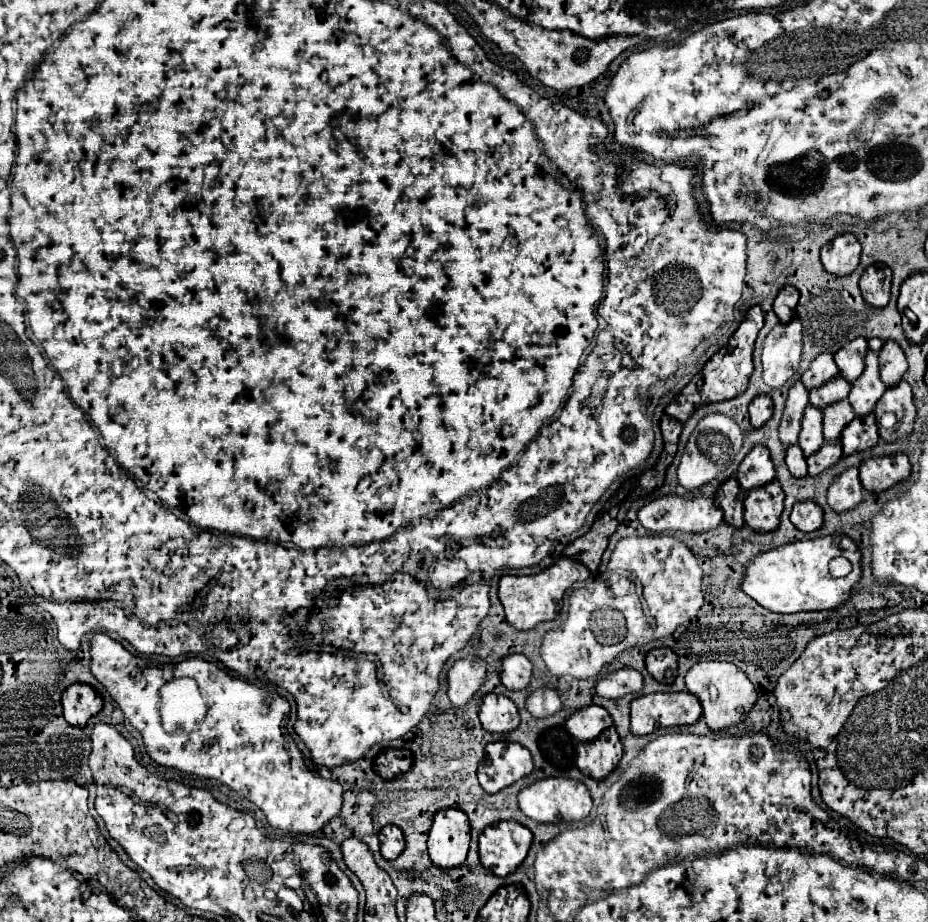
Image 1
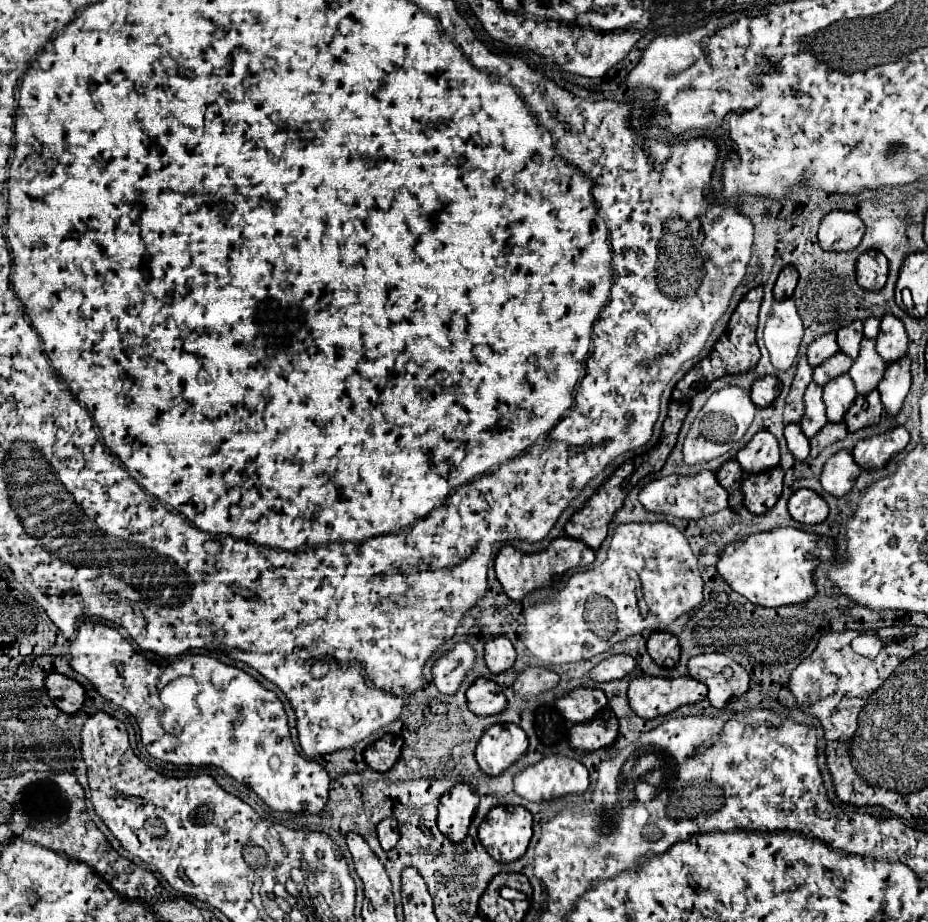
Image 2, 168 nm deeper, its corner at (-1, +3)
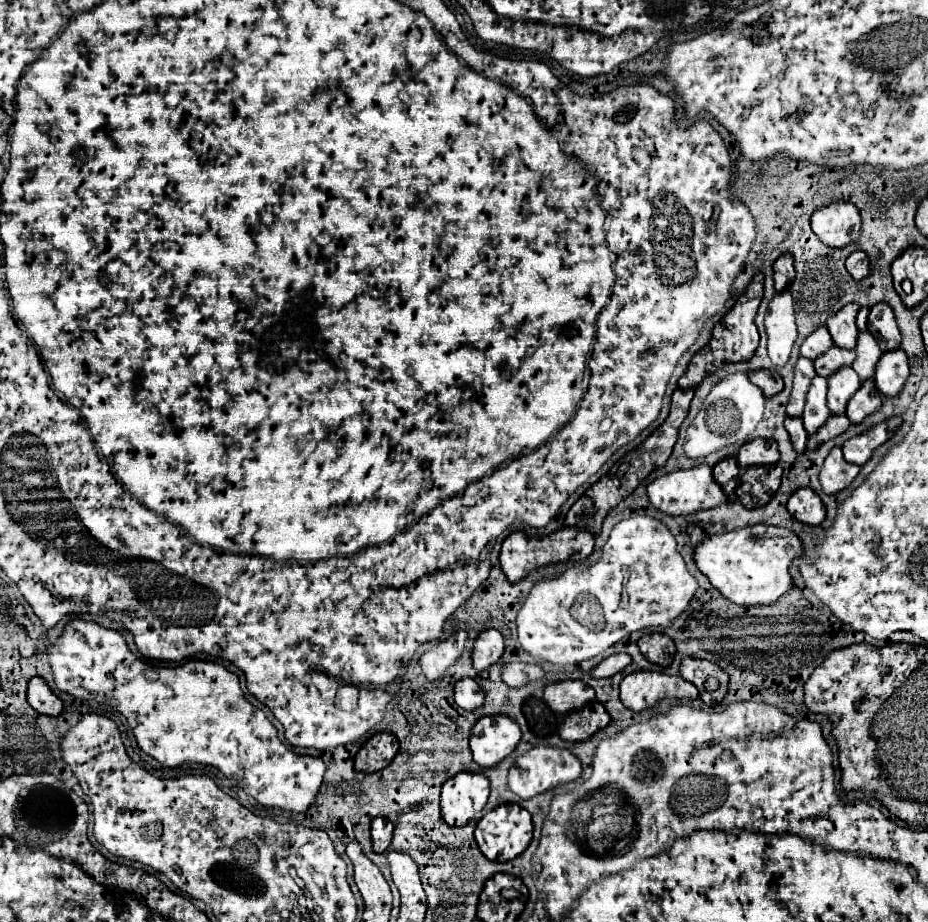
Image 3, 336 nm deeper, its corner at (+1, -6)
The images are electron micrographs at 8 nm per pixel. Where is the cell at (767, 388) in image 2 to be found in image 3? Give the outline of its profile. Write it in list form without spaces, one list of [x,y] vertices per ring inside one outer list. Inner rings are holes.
[[[749,370],[749,380],[755,382],[765,396],[775,396],[783,390],[783,378],[775,370]]]

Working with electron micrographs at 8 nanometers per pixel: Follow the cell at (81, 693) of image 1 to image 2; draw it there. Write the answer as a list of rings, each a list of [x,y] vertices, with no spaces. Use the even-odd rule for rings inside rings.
[[[51,673],[47,677],[47,689],[49,689],[49,695],[53,697],[55,705],[67,715],[77,713],[87,699],[85,687],[81,683],[77,683],[75,679],[69,679],[65,675]]]

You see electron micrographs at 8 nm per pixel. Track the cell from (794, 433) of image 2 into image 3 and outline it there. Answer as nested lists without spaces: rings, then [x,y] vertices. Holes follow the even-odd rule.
[[[787,416],[785,418],[785,428],[791,436],[791,442],[795,446],[795,450],[805,450],[805,442],[807,442],[807,430],[803,426],[803,420],[801,418],[791,418]]]

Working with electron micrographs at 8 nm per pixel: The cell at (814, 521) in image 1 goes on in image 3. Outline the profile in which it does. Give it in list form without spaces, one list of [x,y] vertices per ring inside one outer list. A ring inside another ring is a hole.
[[[811,488],[795,490],[787,502],[787,510],[795,520],[809,526],[819,526],[825,520],[825,506]]]

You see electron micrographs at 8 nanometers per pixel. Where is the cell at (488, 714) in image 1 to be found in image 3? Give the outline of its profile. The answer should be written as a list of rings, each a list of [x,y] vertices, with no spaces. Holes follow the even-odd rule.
[[[461,678],[455,682],[455,702],[463,710],[475,710],[483,704],[483,690],[471,678]]]

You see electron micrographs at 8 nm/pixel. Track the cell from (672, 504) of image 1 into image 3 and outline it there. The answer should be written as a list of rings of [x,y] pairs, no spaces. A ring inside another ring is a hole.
[[[707,464],[701,466],[693,466],[689,470],[677,470],[665,476],[655,478],[649,486],[647,486],[647,496],[649,502],[671,516],[681,516],[681,514],[693,514],[695,510],[707,510],[707,508],[715,508],[719,502],[723,502],[725,494],[719,488],[719,484],[713,480],[711,468]]]

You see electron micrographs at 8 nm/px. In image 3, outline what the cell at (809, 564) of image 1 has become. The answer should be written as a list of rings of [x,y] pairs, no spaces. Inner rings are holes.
[[[755,524],[703,538],[695,546],[693,560],[697,568],[709,578],[711,586],[717,588],[727,600],[741,606],[755,606],[777,602],[779,596],[783,596],[793,586],[789,564],[801,552],[801,540],[791,530]]]

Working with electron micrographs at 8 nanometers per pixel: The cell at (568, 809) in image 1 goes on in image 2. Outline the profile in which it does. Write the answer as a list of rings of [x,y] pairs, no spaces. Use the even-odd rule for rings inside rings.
[[[543,757],[537,765],[531,765],[515,775],[515,793],[527,801],[551,801],[565,795],[583,795],[589,787],[587,769],[569,757]]]

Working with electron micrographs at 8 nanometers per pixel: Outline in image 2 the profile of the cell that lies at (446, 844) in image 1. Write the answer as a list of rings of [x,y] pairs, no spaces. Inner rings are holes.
[[[455,785],[441,797],[437,827],[453,843],[467,837],[469,823],[477,811],[477,793],[469,785]]]

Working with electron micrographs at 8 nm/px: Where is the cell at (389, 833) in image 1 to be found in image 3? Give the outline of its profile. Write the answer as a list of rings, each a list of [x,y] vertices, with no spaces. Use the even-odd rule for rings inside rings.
[[[373,818],[371,820],[371,838],[373,838],[373,850],[377,854],[387,852],[393,836],[393,824],[387,818]]]

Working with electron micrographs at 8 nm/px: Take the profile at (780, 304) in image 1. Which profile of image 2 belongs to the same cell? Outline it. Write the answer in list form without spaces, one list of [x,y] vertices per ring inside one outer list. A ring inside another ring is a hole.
[[[785,267],[781,271],[781,275],[779,275],[777,283],[775,283],[775,289],[773,289],[777,301],[785,301],[787,297],[793,297],[793,291],[797,287],[797,277],[799,275],[797,275],[797,271],[793,267]]]

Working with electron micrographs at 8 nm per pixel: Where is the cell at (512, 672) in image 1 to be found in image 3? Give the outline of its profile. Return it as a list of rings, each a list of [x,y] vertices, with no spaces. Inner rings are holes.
[[[483,630],[471,650],[471,660],[475,670],[485,670],[487,666],[495,664],[503,654],[503,636],[499,630]]]

